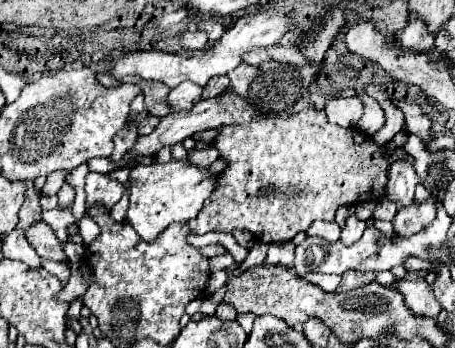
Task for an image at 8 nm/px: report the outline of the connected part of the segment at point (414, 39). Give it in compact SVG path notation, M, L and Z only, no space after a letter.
M411 17L409 25L401 33L401 47L413 49L413 51L431 51L435 35L425 25L427 23L423 19Z

